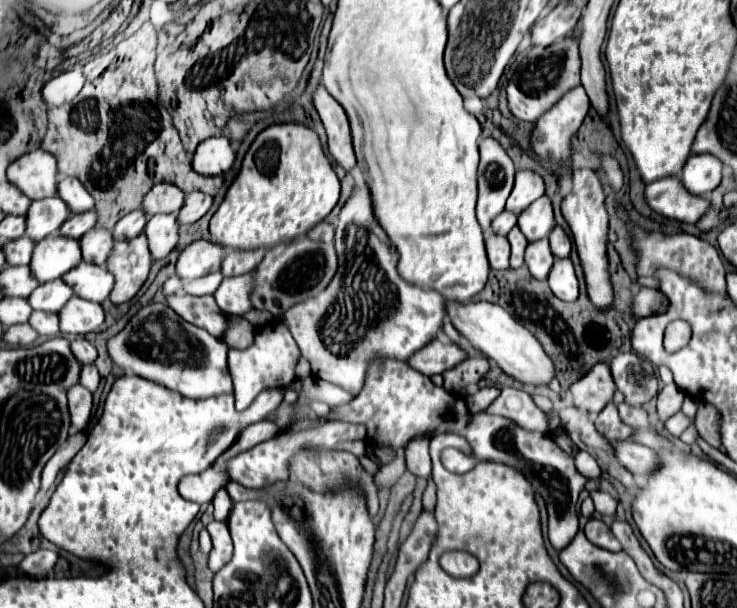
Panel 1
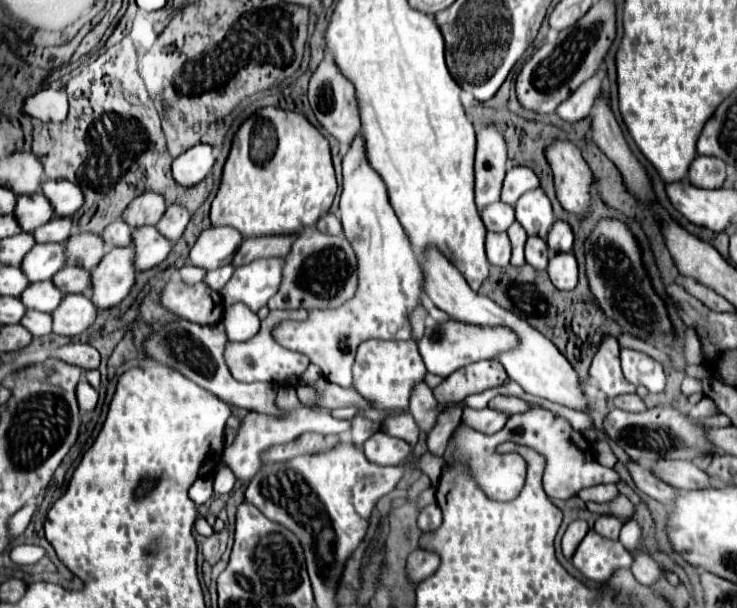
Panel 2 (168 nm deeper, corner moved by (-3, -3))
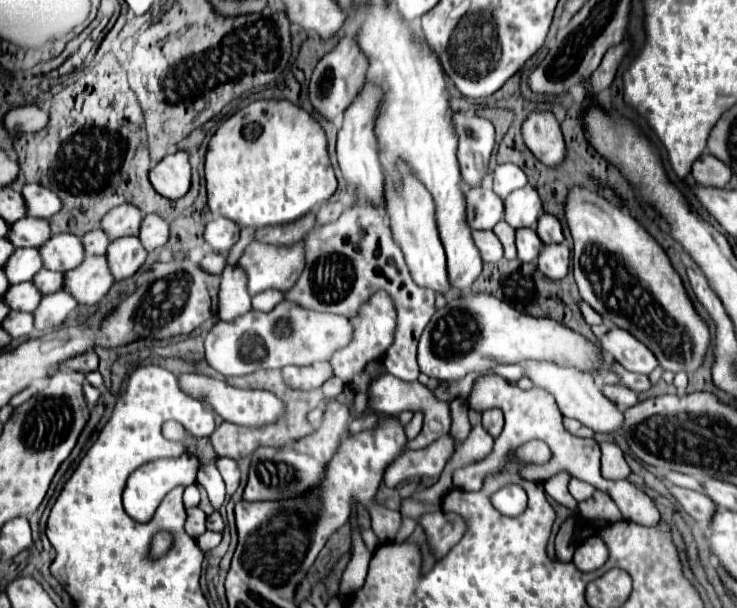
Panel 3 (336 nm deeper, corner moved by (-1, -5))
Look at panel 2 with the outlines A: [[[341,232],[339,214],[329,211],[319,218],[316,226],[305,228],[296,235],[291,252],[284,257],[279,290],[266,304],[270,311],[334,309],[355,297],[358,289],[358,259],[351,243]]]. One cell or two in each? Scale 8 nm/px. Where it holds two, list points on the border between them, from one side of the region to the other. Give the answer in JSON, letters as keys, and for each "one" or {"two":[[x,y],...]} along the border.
{"A":{"two":[[315,226],[326,233],[340,234]]}}

